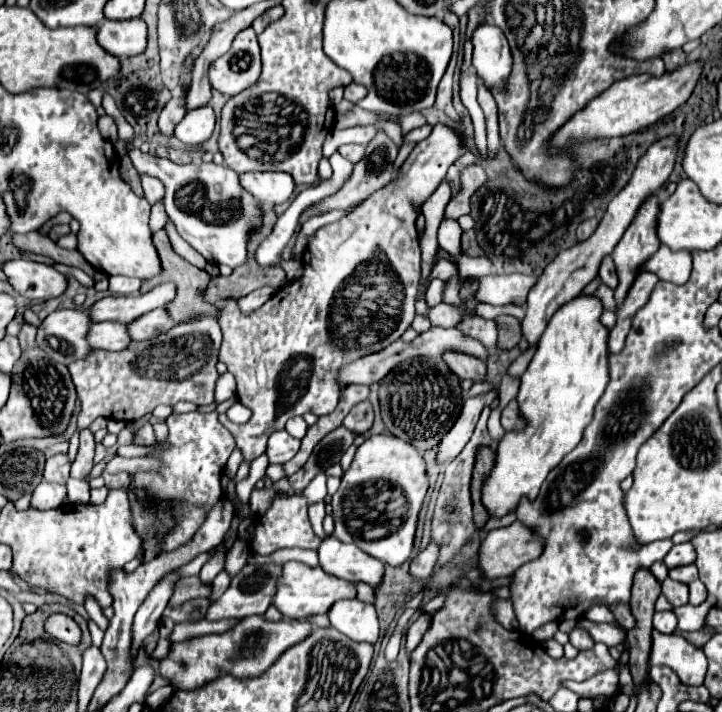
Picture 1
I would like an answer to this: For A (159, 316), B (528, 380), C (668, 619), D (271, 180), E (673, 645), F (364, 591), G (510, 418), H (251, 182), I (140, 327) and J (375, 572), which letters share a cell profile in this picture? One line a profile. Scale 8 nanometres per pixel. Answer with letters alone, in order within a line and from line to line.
A I
B
C
D H
E
F
G
J

